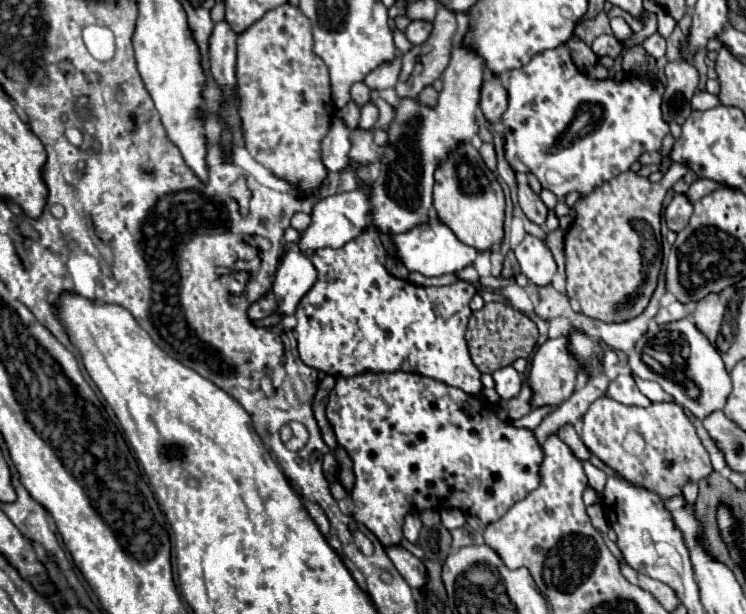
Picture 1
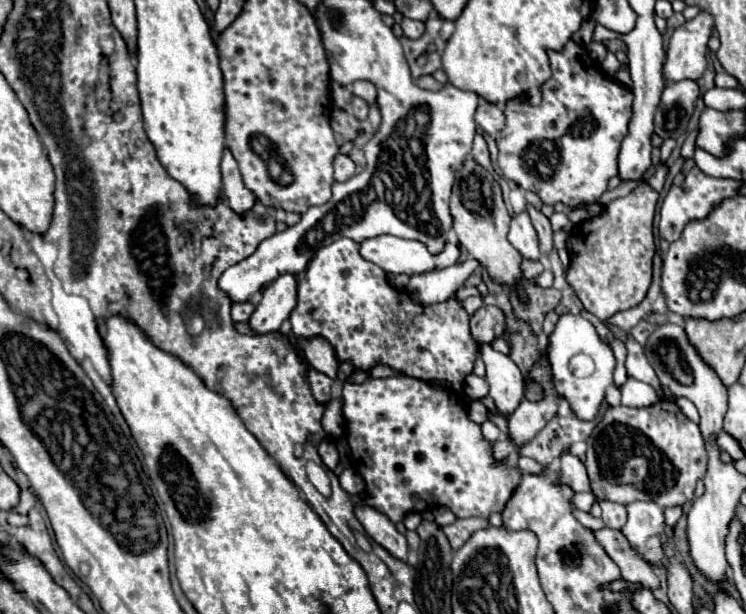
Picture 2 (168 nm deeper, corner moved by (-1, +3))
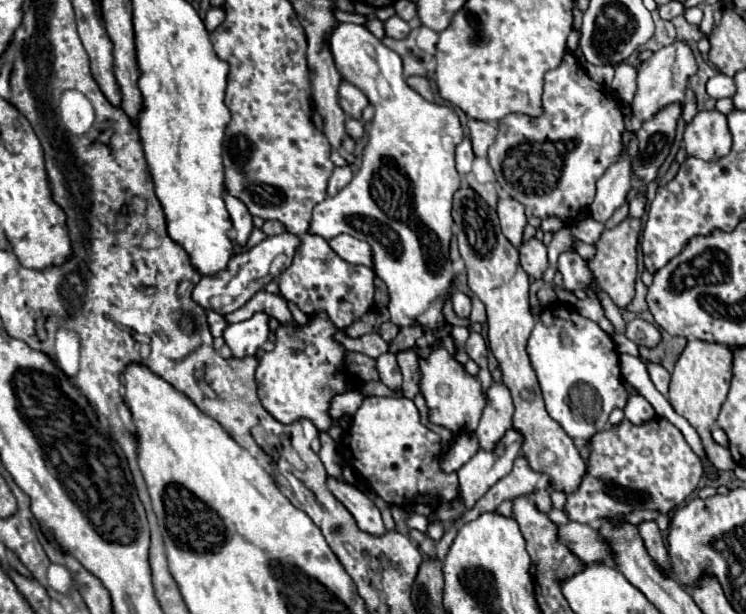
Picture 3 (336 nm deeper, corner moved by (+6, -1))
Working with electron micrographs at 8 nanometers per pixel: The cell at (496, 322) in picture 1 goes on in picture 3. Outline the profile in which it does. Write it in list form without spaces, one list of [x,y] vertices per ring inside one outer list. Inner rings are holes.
[[[473,297],[473,311],[471,311],[471,315],[469,315],[469,321],[471,321],[471,323],[481,323],[481,325],[487,323],[485,307],[483,307],[483,303],[481,303],[477,297]]]

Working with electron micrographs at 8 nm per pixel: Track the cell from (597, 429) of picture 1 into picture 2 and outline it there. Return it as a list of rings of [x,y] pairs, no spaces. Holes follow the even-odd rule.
[[[660,401],[652,407],[644,409],[628,409],[628,407],[608,407],[604,413],[604,419],[596,425],[592,431],[592,437],[588,439],[588,451],[586,451],[586,471],[590,479],[592,493],[596,501],[612,501],[620,505],[630,505],[634,501],[656,501],[662,509],[684,505],[686,501],[694,499],[694,489],[698,479],[706,473],[706,449],[704,441],[700,437],[700,429],[696,423],[692,423],[674,401]]]

